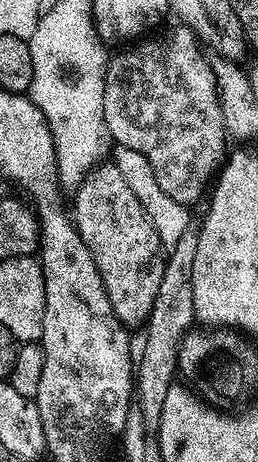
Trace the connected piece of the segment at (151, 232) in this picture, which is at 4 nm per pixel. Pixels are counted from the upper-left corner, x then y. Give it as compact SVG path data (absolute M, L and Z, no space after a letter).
M112 164L95 166L79 184L77 190L73 191L72 198L74 198L74 206L72 202L74 226L80 232L84 244L88 244L88 252L92 252L92 260L96 260L96 268L108 292L108 300L112 304L114 315L127 328L138 325L141 327L152 312L156 292L160 289L160 276L164 265L164 247L158 241L156 228L144 212L140 200L136 200L136 192L128 188L128 180L120 176L120 168Z

